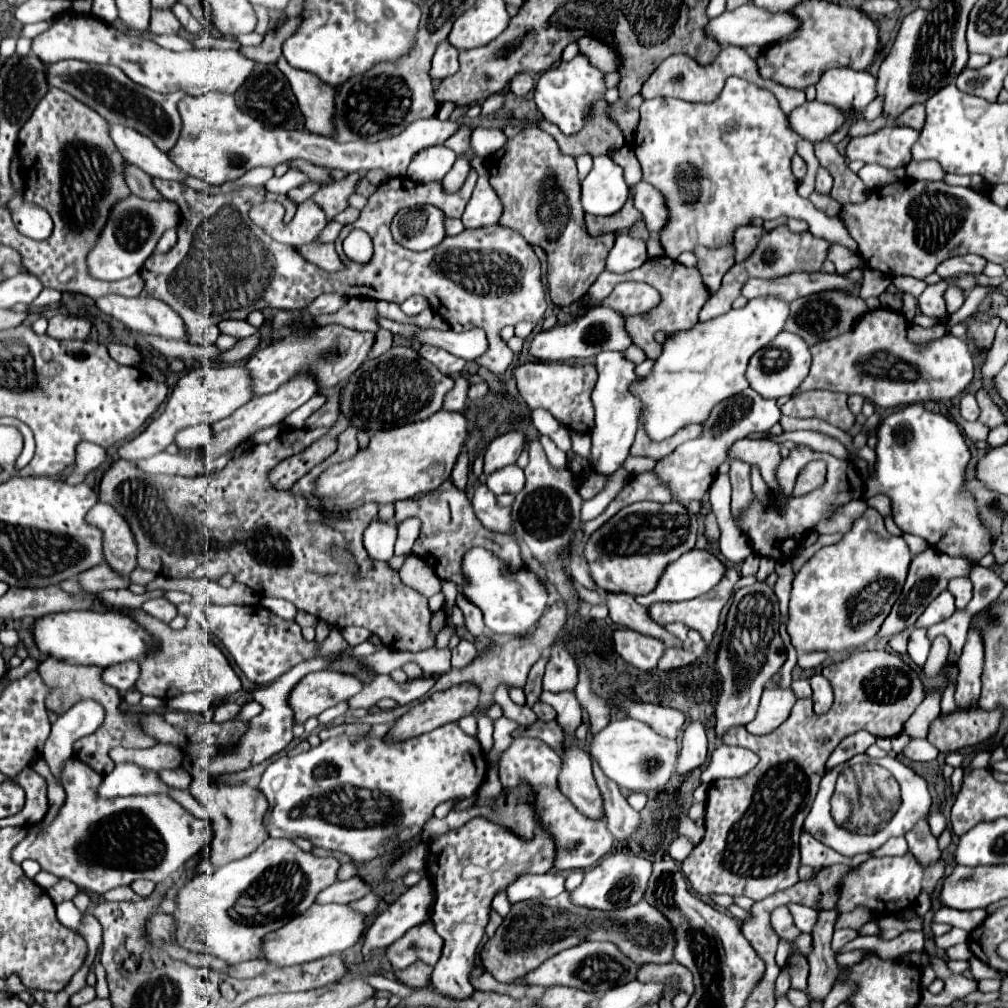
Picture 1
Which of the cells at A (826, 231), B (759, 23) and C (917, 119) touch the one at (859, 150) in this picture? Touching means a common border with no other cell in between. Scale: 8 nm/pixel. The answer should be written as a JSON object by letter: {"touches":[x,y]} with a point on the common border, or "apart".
{"A":"apart","B":"apart","C":{"touches":[904,126]}}

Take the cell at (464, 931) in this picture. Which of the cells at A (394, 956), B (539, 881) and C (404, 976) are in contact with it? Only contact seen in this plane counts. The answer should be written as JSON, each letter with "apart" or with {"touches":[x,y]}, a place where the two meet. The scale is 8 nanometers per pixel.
{"A":{"touches":[439,937]},"B":{"touches":[528,873]},"C":{"touches":[430,976]}}

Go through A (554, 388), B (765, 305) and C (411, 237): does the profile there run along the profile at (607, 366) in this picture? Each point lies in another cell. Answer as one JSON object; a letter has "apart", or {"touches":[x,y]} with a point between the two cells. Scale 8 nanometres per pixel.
{"A":{"touches":[591,394]},"B":{"touches":[637,399]},"C":"apart"}

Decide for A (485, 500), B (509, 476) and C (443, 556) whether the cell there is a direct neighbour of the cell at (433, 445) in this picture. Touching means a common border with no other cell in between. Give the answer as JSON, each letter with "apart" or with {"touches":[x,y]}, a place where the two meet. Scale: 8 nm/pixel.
{"A":"apart","B":"apart","C":{"touches":[422,493]}}

